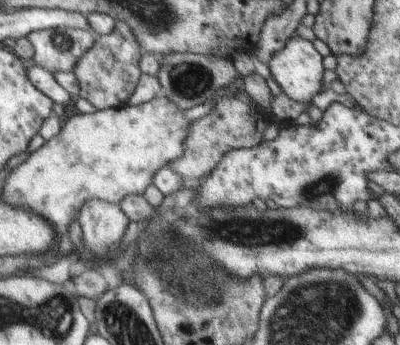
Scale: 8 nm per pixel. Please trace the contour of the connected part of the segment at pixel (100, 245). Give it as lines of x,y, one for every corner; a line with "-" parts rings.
97,198
89,200
79,212
82,244
85,244
91,256
101,254
101,258
105,258
121,242
123,234
129,228
129,221
121,204

